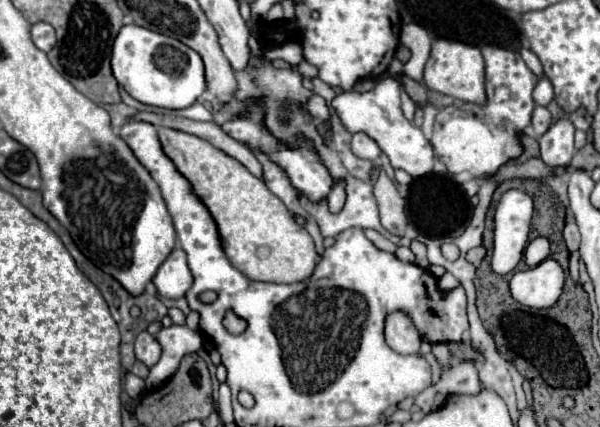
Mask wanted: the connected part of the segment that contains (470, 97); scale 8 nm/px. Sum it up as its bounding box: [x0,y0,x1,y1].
[423,40,487,104]

